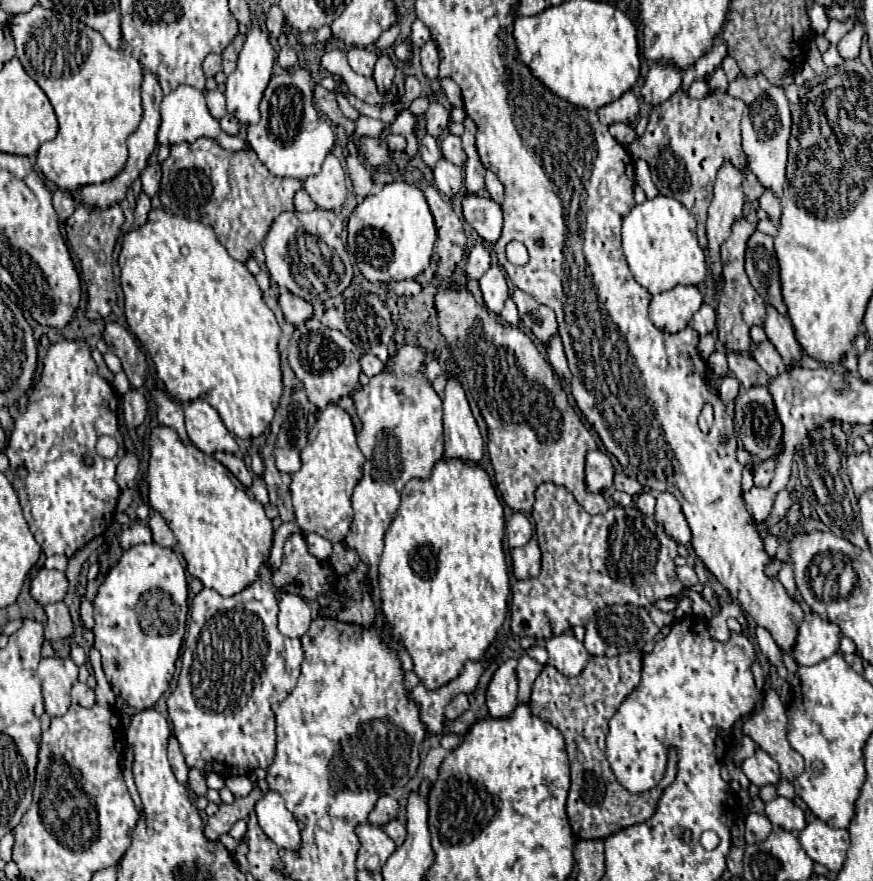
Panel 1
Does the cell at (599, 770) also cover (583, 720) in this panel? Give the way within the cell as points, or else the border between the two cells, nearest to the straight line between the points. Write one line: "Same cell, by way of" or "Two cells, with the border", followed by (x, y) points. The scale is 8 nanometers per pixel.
Same cell, by way of (592, 762), (581, 740), (579, 729)

